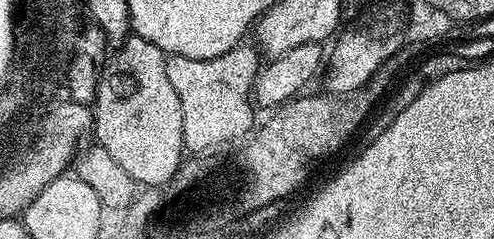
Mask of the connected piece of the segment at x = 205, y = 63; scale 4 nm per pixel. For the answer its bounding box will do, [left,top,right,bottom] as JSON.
[166,45,263,156]

